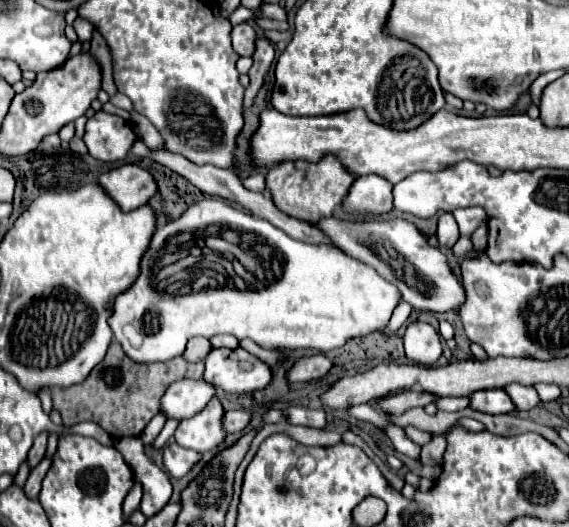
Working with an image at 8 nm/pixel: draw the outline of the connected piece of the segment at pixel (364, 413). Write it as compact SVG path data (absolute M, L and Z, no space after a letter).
M370 404L352 406L349 408L348 413L356 419L371 422L379 428L392 425L391 421L382 411L374 408Z

